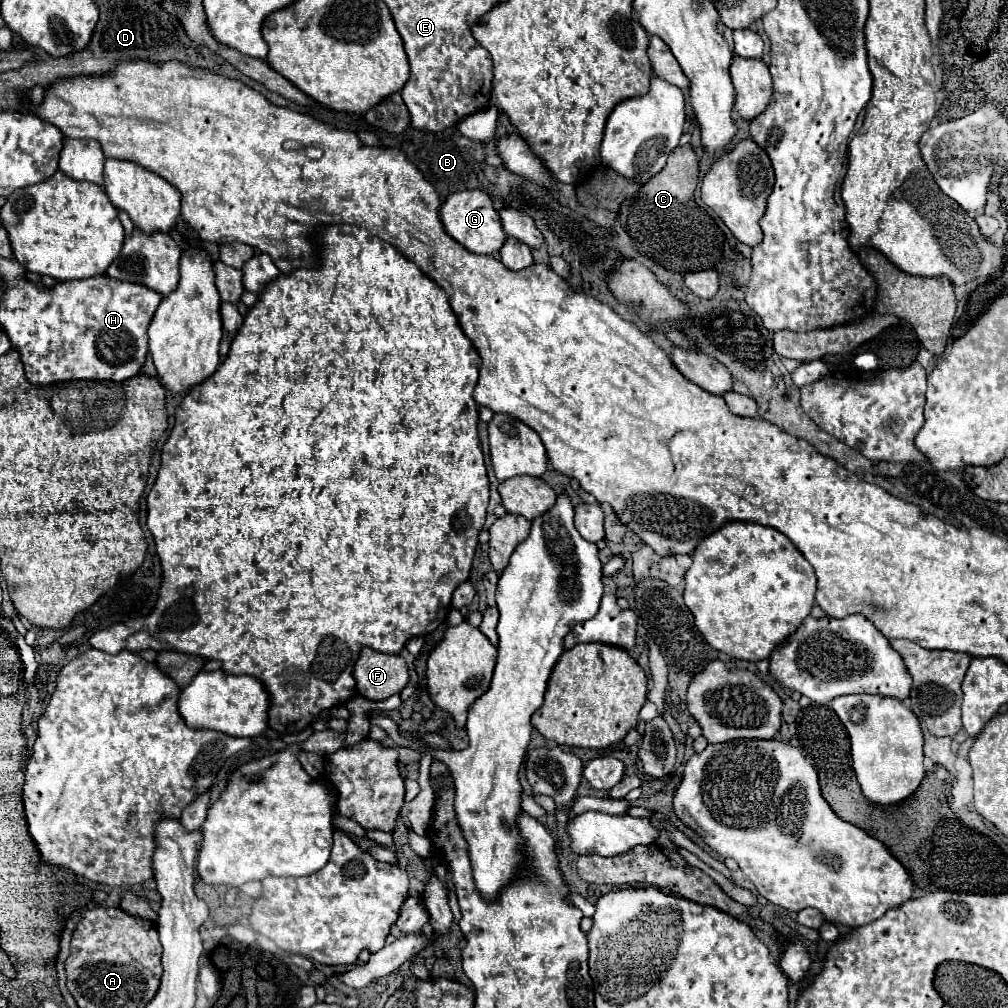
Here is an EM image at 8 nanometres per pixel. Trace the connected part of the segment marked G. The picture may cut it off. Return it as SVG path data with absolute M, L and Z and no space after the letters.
M459 191L453 193L445 199L445 203L439 209L441 221L445 231L465 249L469 249L471 253L479 253L479 255L491 255L495 251L501 249L501 245L505 243L507 235L501 227L501 217L493 207L491 197L485 191Z

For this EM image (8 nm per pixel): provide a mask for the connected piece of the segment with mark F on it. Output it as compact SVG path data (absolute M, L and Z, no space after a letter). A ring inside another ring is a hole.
M363 647L353 669L353 677L361 697L381 701L399 693L409 683L409 669L399 655L377 653L371 647Z

